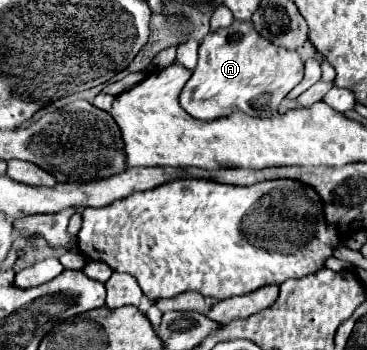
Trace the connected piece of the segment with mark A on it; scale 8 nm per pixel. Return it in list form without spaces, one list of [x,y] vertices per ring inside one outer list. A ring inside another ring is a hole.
[[[235,20],[229,28],[221,28],[205,36],[199,46],[199,62],[187,80],[179,104],[199,120],[213,120],[233,112],[271,118],[287,92],[303,78],[303,60],[297,52],[269,44],[257,36],[251,22]]]

